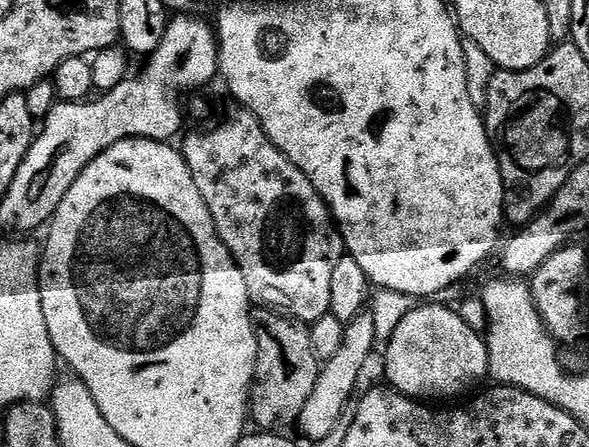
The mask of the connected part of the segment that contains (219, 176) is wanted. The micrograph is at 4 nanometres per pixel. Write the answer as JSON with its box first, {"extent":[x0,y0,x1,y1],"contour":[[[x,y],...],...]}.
{"extent":[182,110,346,325],"contour":[[[235,110],[209,131],[185,134],[182,146],[184,160],[194,177],[194,185],[198,185],[198,193],[202,193],[202,201],[206,201],[206,209],[210,209],[218,237],[234,257],[238,269],[242,269],[248,298],[311,325],[330,312],[330,284],[334,268],[346,253],[344,238],[318,189],[314,189],[306,173],[302,173],[302,169],[298,169],[298,165],[294,165],[294,161],[290,161],[274,141],[270,141],[256,114]]]}

